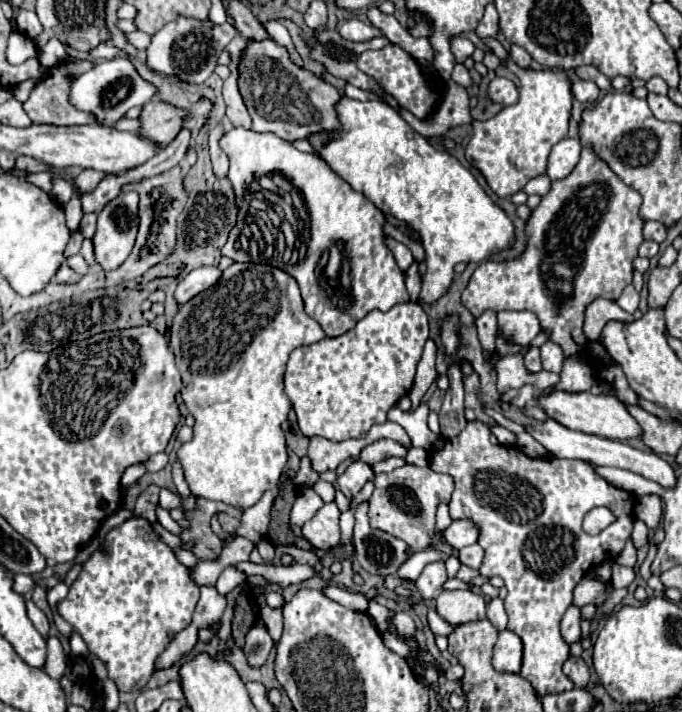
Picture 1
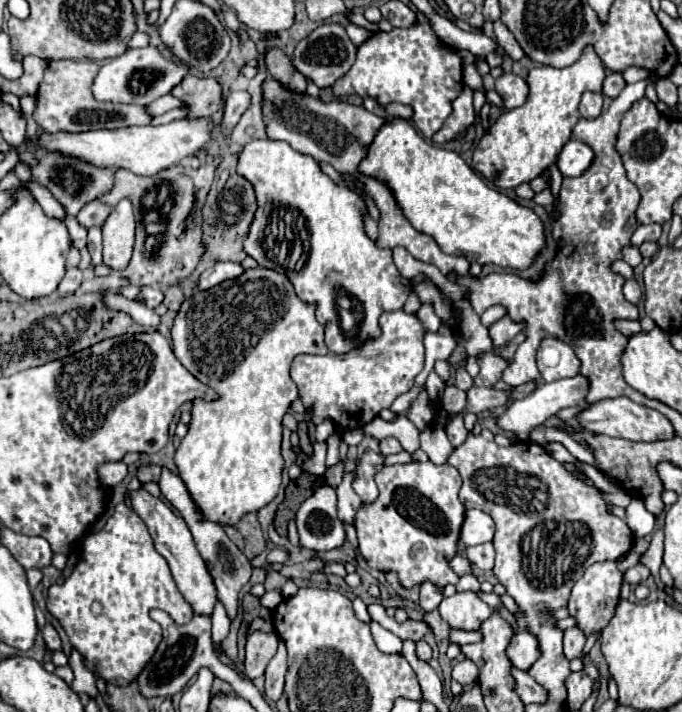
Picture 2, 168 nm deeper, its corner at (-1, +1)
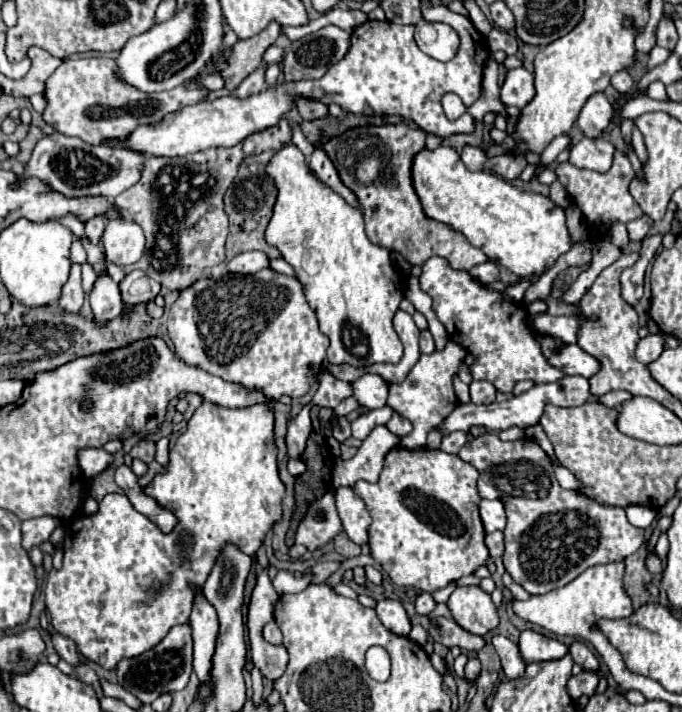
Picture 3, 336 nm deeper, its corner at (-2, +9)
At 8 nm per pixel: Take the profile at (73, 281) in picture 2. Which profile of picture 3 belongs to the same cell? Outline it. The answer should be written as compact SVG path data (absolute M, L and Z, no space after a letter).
M72 265L70 279L62 289L60 307L64 313L80 313L82 303L84 303L84 291L82 291L82 281L80 281L80 265Z

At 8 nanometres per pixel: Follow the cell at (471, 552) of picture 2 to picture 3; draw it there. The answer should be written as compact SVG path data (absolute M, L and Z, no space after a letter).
M494 531L486 535L486 547L490 549L490 557L500 557L504 553L504 533L502 531Z

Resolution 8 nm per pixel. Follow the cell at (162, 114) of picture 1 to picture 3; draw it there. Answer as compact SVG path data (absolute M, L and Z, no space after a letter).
M270 21L270 25L256 37L238 41L234 45L232 55L228 59L228 67L224 71L220 71L220 75L226 79L226 89L234 91L244 77L248 77L254 69L260 67L264 51L270 45L274 45L280 31L282 31L282 25L278 25L278 21Z

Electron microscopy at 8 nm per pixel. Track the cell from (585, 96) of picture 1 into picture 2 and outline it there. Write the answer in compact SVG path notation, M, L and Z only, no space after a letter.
M583 93L581 97L581 105L579 105L579 113L585 119L595 119L601 115L601 107L603 107L603 95L601 93Z

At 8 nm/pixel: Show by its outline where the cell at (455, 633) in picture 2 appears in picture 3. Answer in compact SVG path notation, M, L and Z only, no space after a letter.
M494 635L492 643L494 643L494 647L496 647L498 655L500 655L502 669L506 673L506 677L508 679L518 679L524 673L524 669L526 669L526 663L522 661L520 651L518 651L518 645L512 643L512 641L508 641L502 635Z

